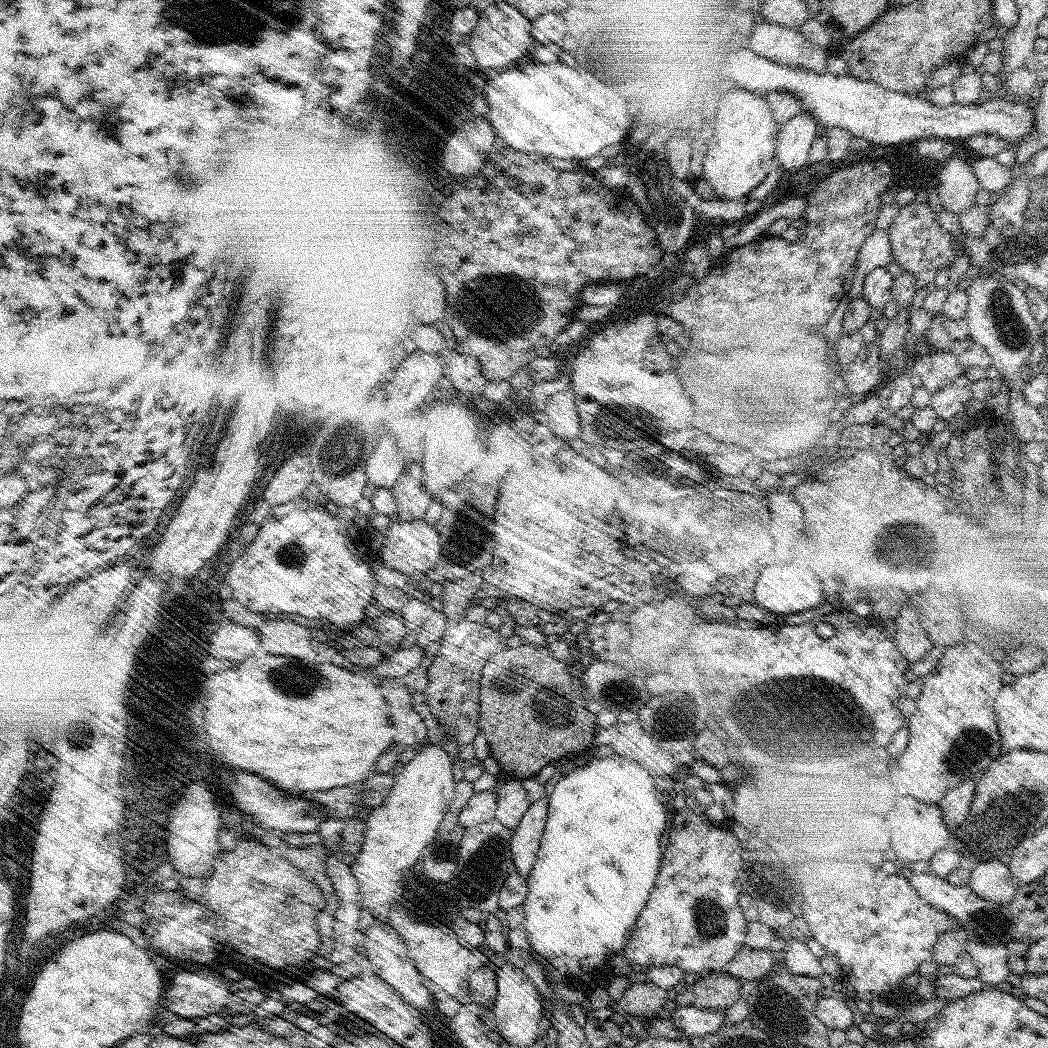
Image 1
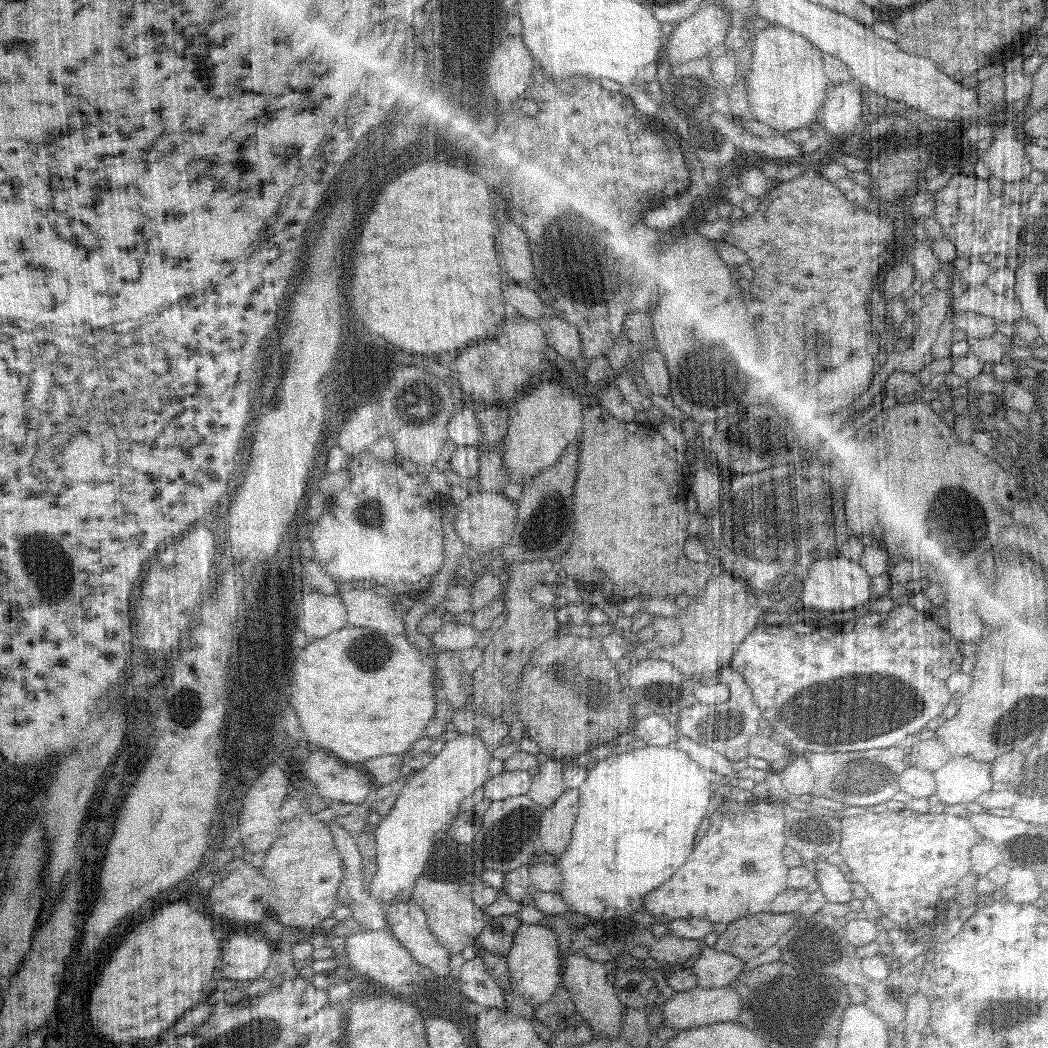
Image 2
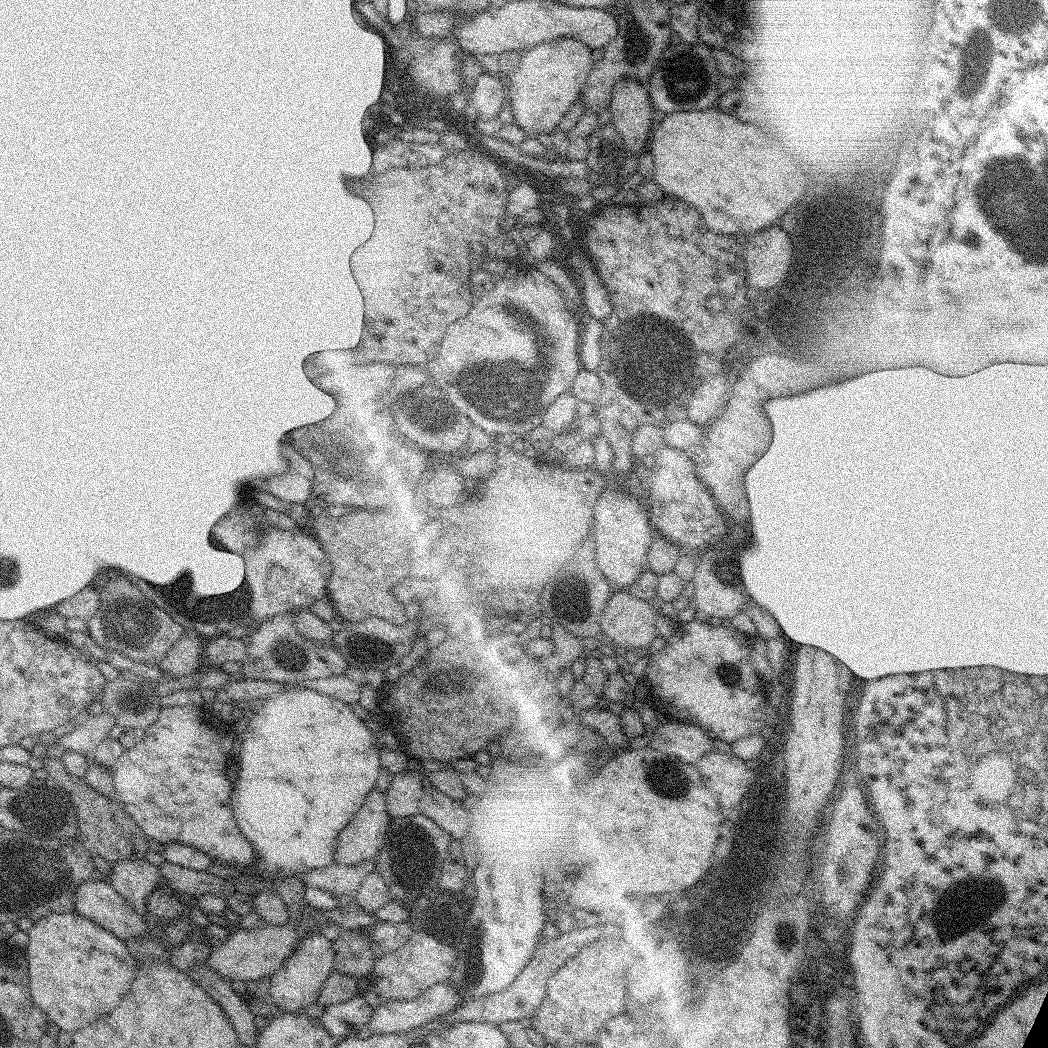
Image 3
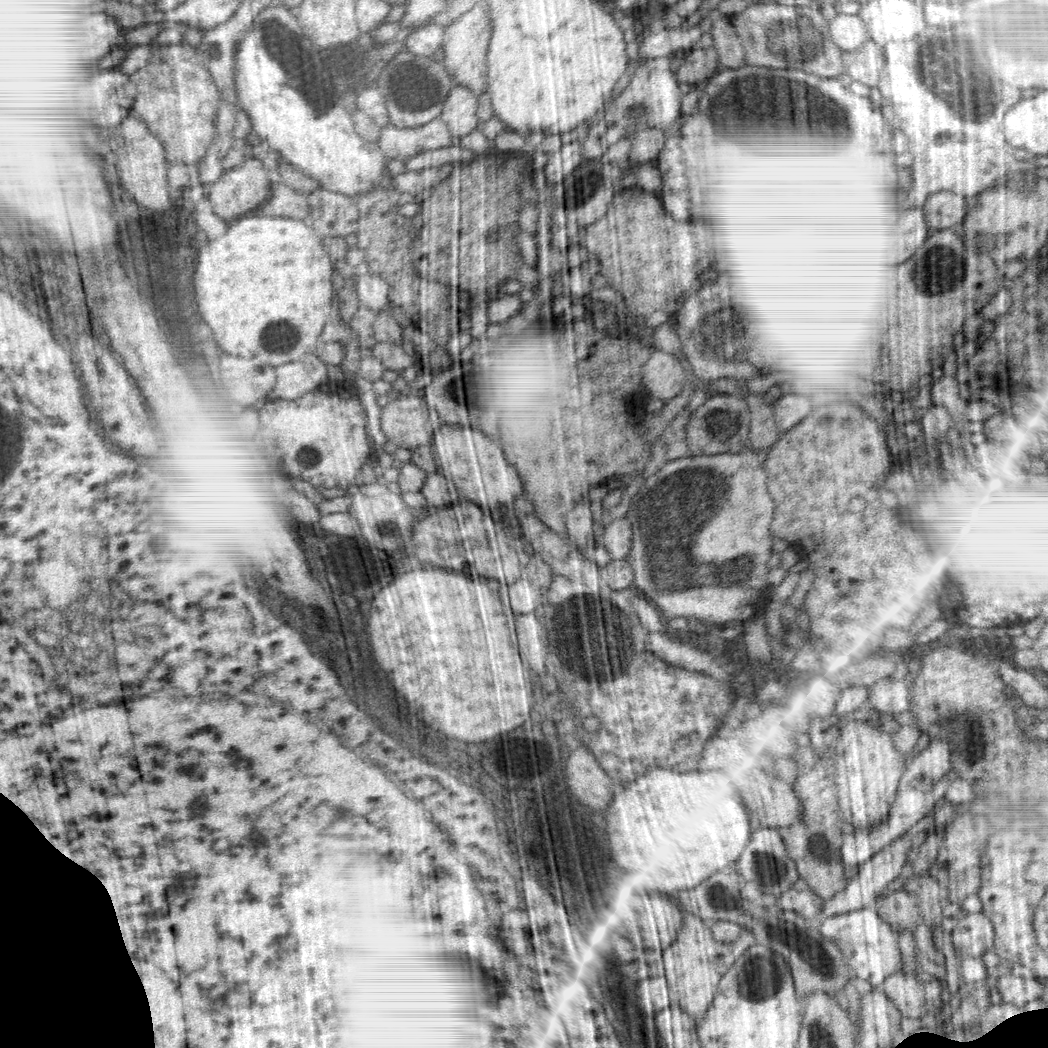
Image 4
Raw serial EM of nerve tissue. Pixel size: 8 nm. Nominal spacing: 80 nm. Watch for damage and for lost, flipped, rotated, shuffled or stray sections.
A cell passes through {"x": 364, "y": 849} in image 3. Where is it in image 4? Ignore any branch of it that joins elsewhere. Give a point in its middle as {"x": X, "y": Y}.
{"x": 467, "y": 37}

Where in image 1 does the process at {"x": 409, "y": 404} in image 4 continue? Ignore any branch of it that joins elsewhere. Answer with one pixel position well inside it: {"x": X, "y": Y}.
{"x": 411, "y": 549}

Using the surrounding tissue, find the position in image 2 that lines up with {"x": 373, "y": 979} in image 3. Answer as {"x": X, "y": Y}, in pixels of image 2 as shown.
{"x": 474, "y": 939}

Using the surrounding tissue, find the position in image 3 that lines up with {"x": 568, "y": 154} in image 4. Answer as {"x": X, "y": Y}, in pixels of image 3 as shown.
{"x": 362, "y": 682}

